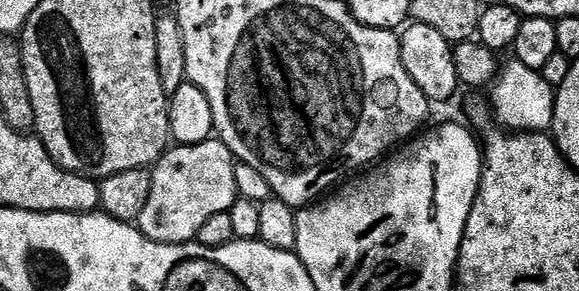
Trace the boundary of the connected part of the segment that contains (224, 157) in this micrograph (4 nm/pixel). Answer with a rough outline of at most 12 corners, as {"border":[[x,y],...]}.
{"border":[[219,140],[173,145],[150,173],[138,229],[191,243],[238,199]]}

